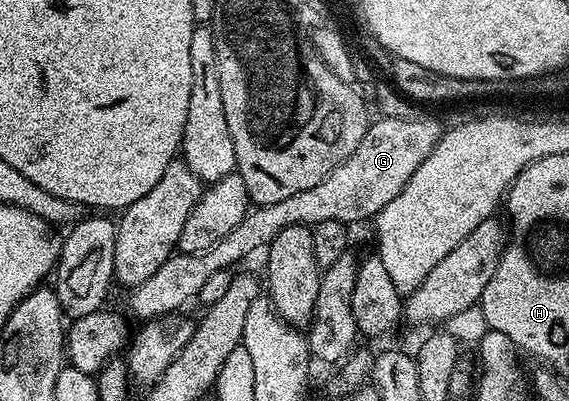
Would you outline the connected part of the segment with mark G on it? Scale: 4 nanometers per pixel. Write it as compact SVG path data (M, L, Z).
M424 116L415 118L378 117L376 120L370 121L363 140L359 140L359 148L355 148L355 152L351 152L351 156L347 156L347 160L343 160L343 164L339 164L323 180L319 180L319 184L315 184L315 188L307 188L307 192L287 196L287 200L279 200L279 204L267 204L250 209L245 218L239 220L239 224L235 224L235 228L231 228L231 232L227 232L227 236L223 236L223 240L219 240L219 244L207 248L207 252L199 252L198 254L175 252L148 280L143 280L143 284L132 287L128 291L130 312L135 317L141 318L137 320L152 320L180 311L177 310L180 306L187 305L189 301L192 303L196 299L199 288L203 288L203 284L207 281L207 276L215 276L215 272L233 268L236 262L243 261L248 254L255 253L260 246L261 249L268 247L269 242L275 240L275 236L279 236L279 232L283 232L283 228L300 225L312 228L318 226L323 220L339 220L346 224L354 224L353 222L361 222L364 218L376 219L377 213L387 204L391 204L391 200L395 200L395 196L399 196L399 192L403 192L403 188L409 183L411 176L415 176L419 164L423 164L423 160L427 160L427 156L431 156L435 144L439 144L442 133L443 126L440 126L435 119L424 118Z

